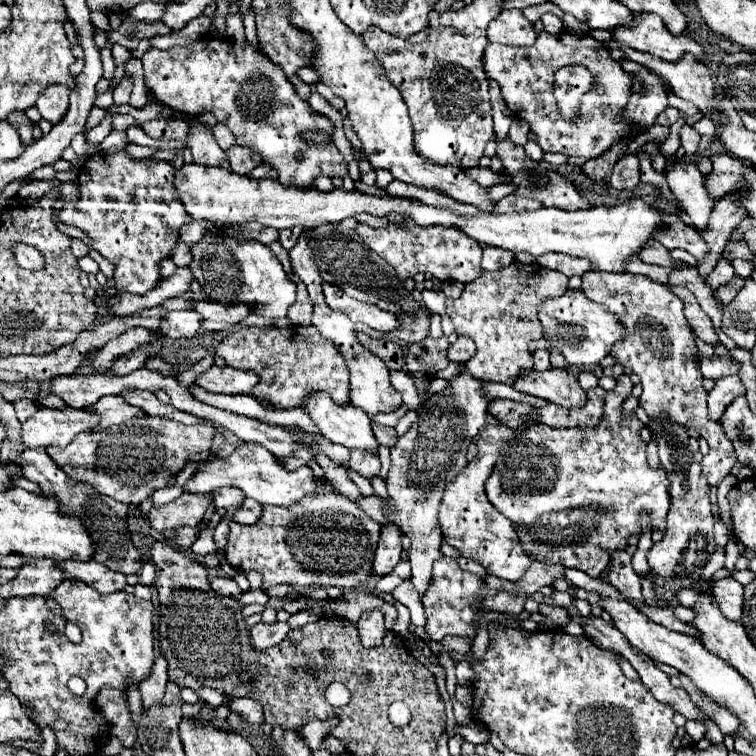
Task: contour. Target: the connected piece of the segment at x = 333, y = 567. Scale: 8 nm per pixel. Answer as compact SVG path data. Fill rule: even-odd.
M335 493L327 495L307 495L299 503L291 507L263 505L263 513L253 525L229 523L231 533L225 547L225 557L229 563L241 571L257 571L263 575L263 585L273 587L281 583L289 583L291 587L339 587L343 591L359 589L359 585L367 585L371 579L371 557L375 557L375 545L379 543L381 523L373 521L359 509L359 505L339 497Z

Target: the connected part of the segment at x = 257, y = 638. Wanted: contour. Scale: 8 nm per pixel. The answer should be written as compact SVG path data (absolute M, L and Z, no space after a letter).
M277 621L273 625L265 625L265 623L255 625L249 631L249 637L251 637L251 645L253 645L255 651L265 651L267 647L281 643L287 633L289 633L289 625Z

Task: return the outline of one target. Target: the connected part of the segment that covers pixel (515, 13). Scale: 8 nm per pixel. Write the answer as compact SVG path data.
M507 9L491 21L487 27L487 39L509 45L533 45L537 33L533 23L519 9Z

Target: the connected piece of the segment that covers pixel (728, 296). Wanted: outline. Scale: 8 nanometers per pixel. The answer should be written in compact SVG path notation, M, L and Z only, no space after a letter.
M733 277L727 285L721 285L717 291L715 291L715 297L719 297L719 301L723 301L723 305L727 305L729 301L735 299L735 295L741 291L745 279L743 277Z

